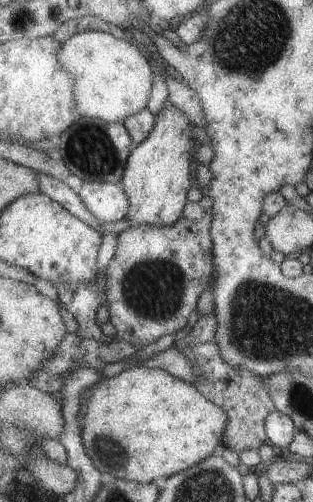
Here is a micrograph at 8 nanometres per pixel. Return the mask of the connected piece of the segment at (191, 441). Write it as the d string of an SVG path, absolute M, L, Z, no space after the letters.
M136 366L94 386L84 424L87 453L106 477L151 483L162 482L219 453L228 414L193 384L164 369Z

